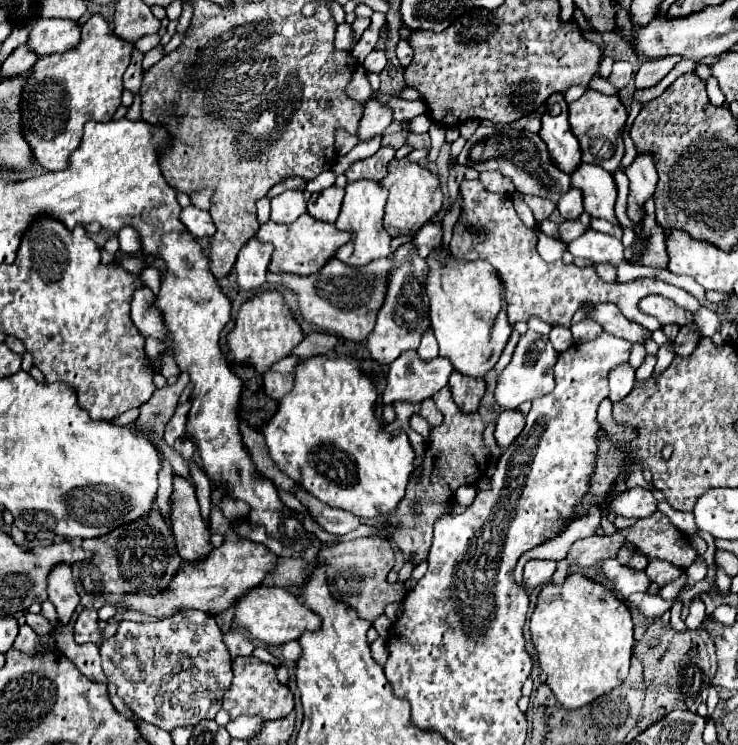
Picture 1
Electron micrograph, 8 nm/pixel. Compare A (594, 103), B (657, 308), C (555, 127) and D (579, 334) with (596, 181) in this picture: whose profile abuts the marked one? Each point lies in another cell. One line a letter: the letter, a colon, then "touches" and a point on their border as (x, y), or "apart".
A: touches (597, 165)
B: apart
C: touches (576, 167)
D: apart

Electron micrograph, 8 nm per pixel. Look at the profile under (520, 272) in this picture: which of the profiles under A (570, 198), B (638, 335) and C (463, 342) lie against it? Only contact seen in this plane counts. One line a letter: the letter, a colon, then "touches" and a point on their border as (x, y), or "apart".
A: apart
B: touches (621, 313)
C: touches (497, 275)

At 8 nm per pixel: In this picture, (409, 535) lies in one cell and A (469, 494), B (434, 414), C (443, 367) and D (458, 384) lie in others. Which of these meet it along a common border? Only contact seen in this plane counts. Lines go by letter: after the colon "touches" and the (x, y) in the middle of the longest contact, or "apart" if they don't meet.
A: touches (460, 487)
B: touches (441, 413)
C: touches (440, 389)
D: touches (457, 404)

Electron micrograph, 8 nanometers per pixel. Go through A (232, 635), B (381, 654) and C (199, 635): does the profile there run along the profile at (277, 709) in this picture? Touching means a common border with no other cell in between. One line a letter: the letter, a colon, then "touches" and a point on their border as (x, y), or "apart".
A: touches (242, 655)
B: apart
C: touches (229, 684)

